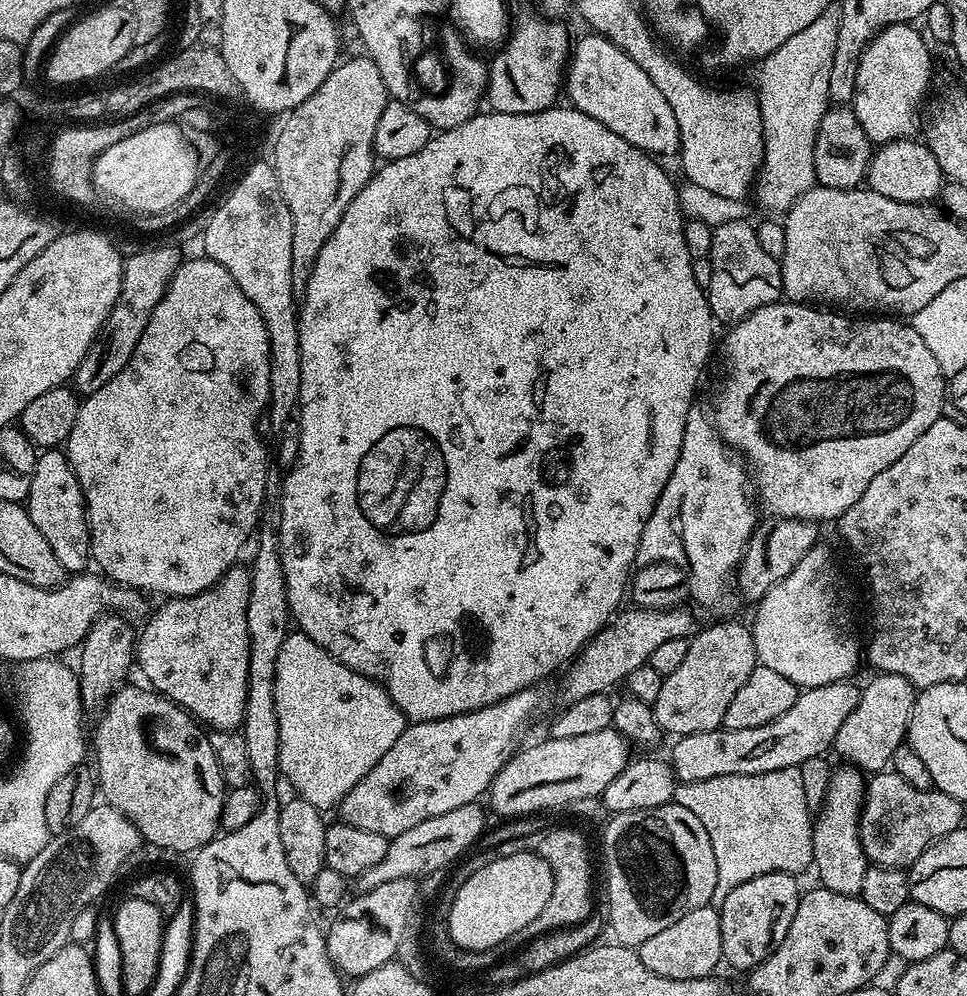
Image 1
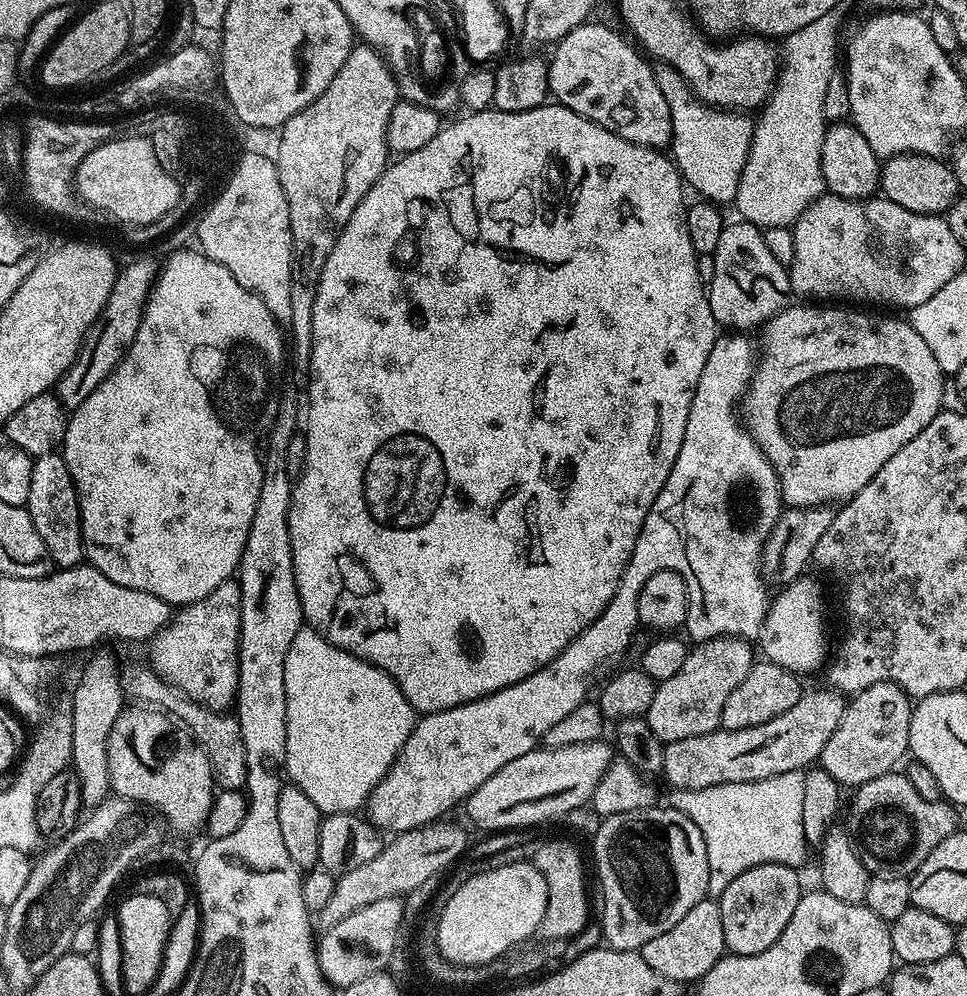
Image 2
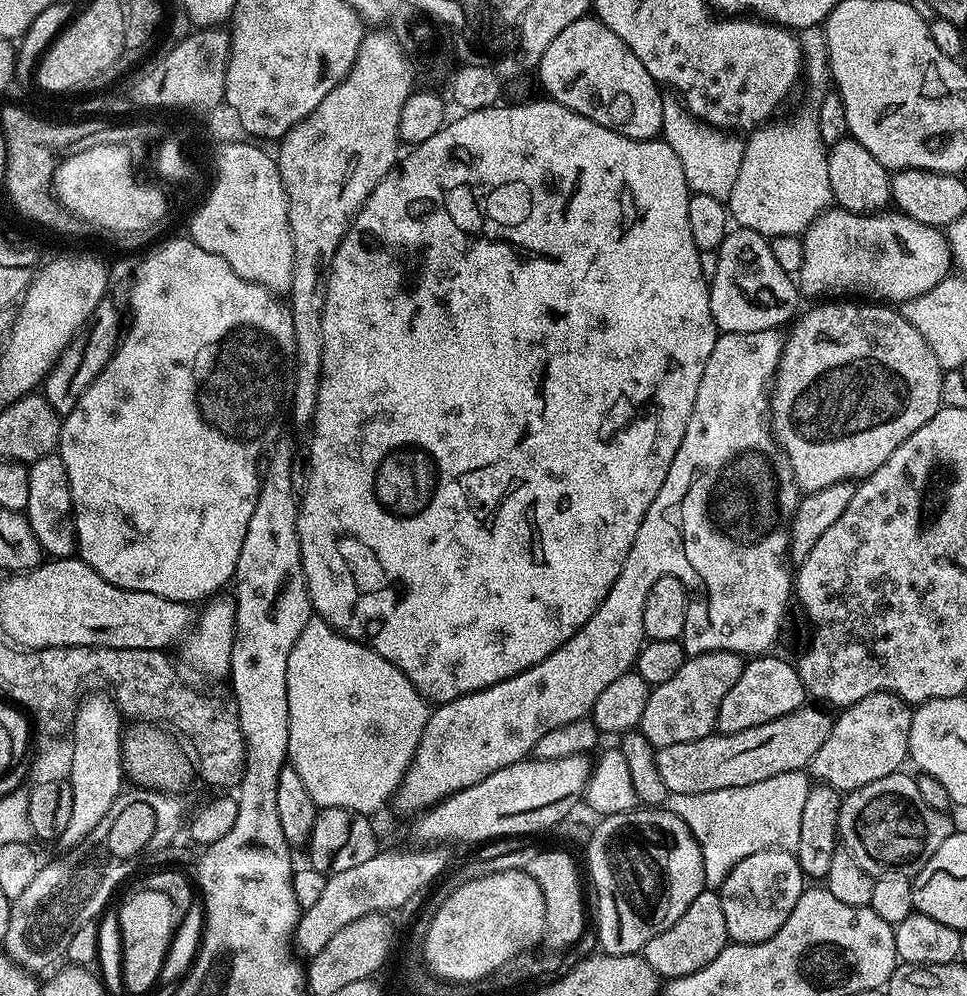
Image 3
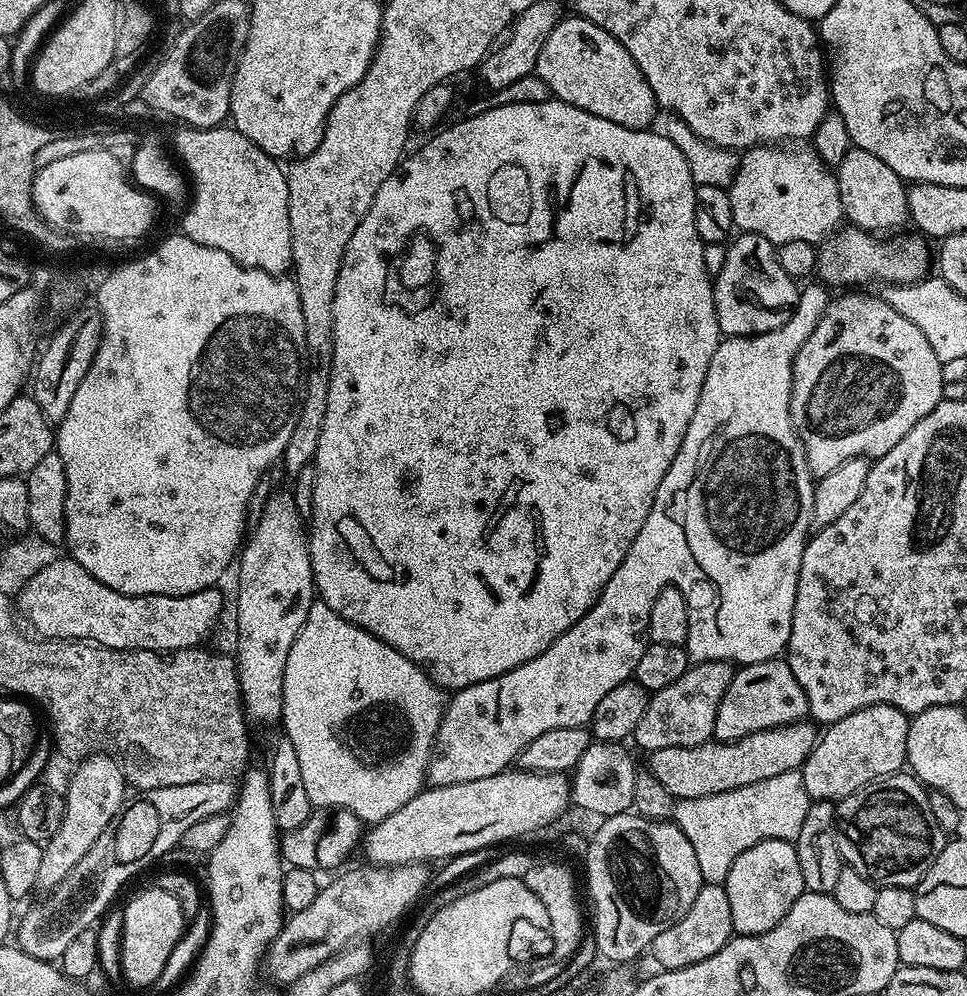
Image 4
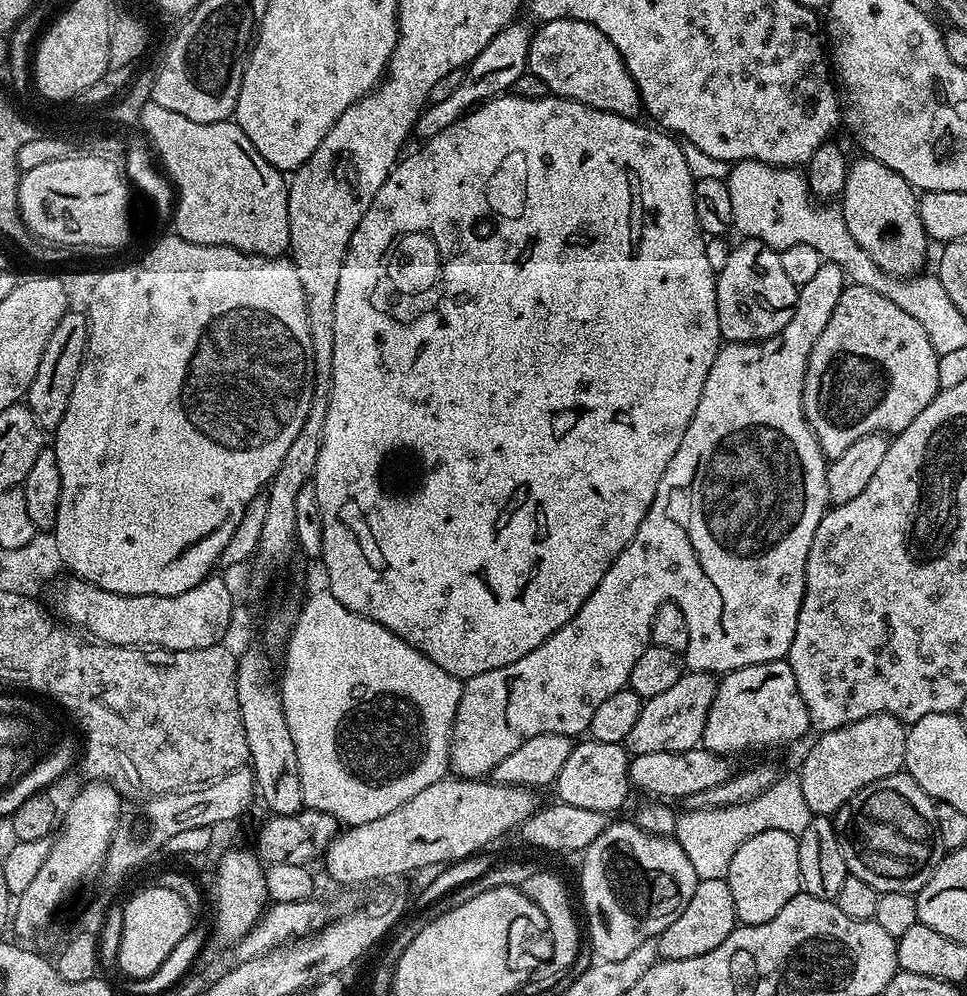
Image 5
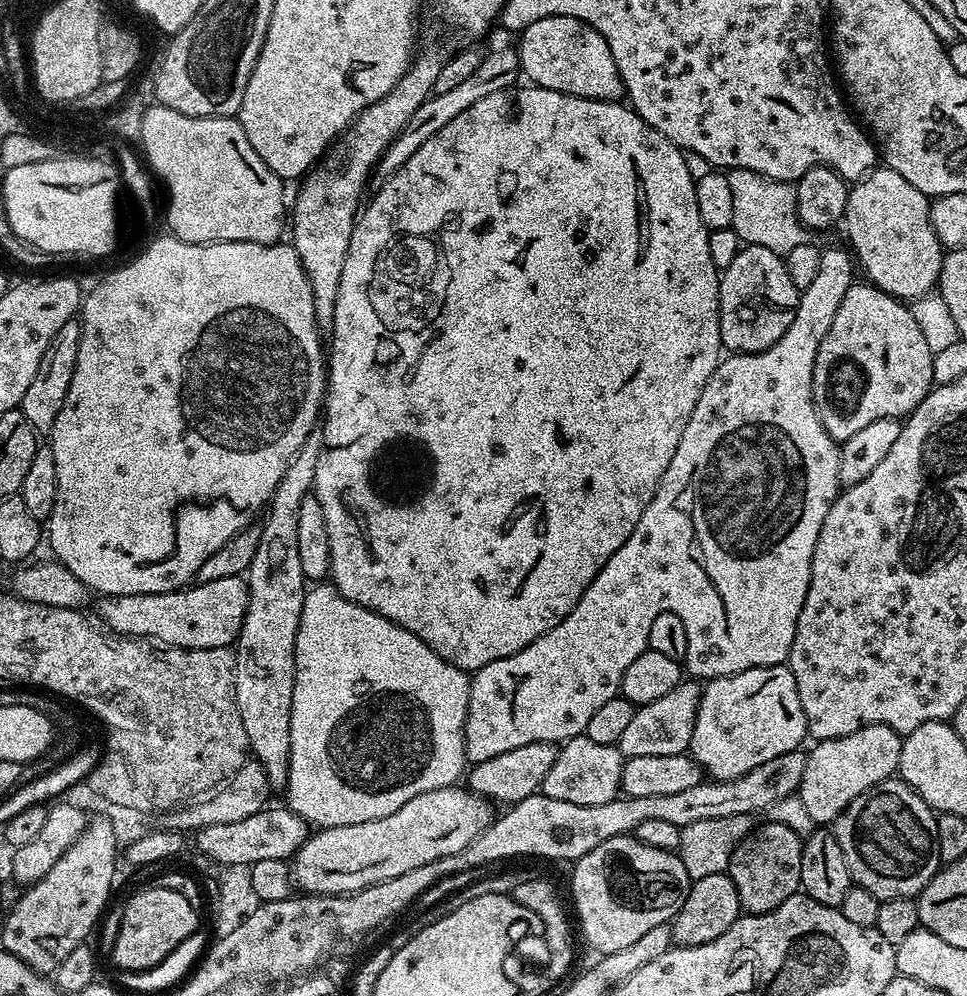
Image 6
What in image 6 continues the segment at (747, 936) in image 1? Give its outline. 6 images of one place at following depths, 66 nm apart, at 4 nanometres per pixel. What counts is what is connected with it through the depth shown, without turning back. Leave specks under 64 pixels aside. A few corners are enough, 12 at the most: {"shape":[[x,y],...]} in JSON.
{"shape":[[767,822],[737,844],[728,877],[745,913],[801,891],[802,837]]}

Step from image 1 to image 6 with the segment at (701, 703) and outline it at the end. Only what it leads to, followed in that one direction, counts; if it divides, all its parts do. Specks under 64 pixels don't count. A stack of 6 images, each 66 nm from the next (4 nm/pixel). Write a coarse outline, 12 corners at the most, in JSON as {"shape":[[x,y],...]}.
{"shape":[[681,679],[639,705],[618,745],[626,758],[685,755],[701,685]]}

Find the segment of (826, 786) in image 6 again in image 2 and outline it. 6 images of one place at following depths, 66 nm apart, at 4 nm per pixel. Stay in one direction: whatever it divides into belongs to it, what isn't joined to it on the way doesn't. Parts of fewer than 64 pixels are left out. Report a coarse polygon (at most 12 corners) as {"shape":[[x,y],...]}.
{"shape":[[878,682],[845,703],[818,764],[841,786],[909,755],[913,701]]}

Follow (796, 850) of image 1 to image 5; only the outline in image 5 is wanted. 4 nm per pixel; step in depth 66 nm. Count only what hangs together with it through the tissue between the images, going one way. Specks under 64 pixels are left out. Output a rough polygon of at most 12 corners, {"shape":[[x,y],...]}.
{"shape":[[799,775],[734,806],[681,811],[674,838],[697,881],[728,875],[762,830],[812,821]]}

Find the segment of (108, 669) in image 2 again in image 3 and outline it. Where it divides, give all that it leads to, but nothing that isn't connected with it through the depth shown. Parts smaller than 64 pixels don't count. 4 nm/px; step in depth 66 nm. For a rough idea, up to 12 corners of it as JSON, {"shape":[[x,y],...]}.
{"shape":[[85,695],[70,737],[73,809],[61,849],[81,844],[126,784],[120,708]]}

